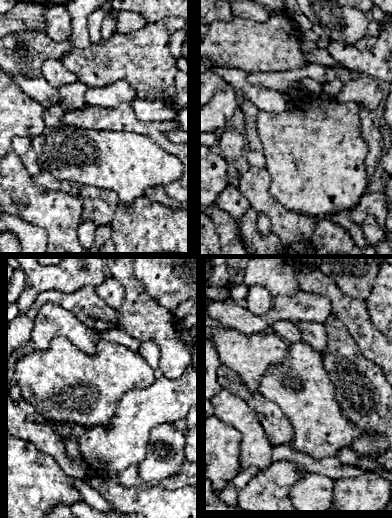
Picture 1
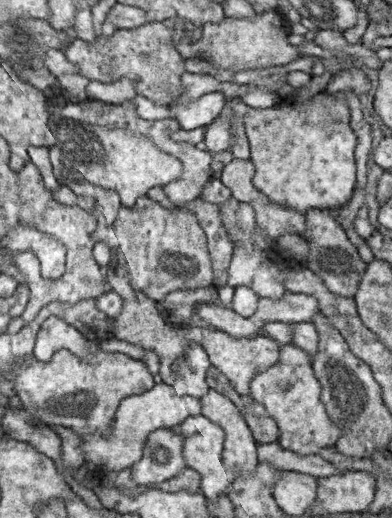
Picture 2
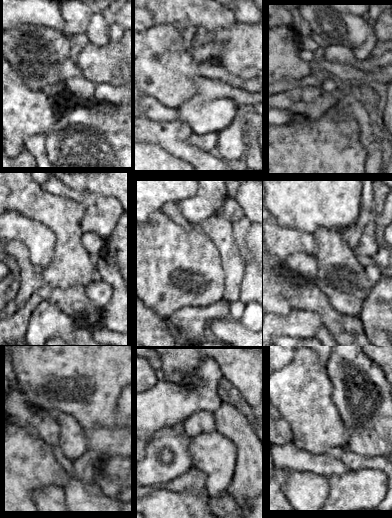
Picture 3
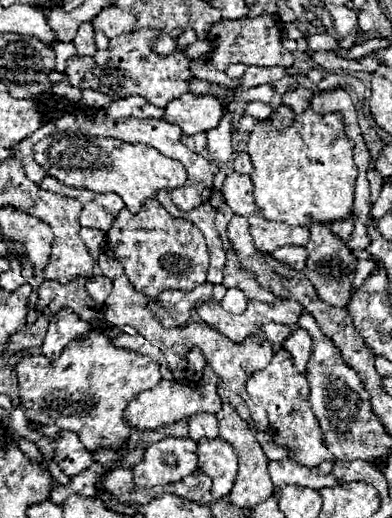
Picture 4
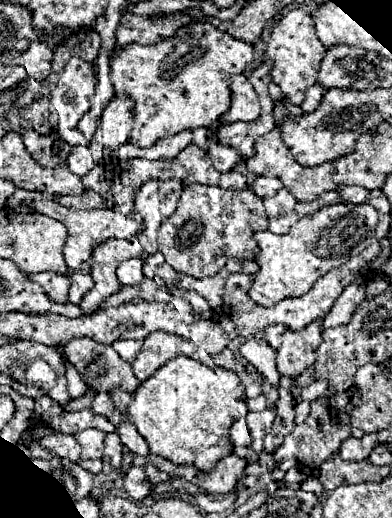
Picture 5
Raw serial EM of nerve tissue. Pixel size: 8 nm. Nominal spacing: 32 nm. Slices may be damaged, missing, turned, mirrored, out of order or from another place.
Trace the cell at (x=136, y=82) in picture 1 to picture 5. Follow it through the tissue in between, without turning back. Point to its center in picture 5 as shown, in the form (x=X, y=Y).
(x=344, y=348)

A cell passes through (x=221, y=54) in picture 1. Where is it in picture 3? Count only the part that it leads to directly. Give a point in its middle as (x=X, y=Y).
(x=274, y=54)

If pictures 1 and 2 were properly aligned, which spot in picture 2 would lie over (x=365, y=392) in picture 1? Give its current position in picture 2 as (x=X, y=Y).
(x=353, y=391)

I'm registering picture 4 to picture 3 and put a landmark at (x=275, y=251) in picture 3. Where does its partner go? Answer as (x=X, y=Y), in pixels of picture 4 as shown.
(x=262, y=241)

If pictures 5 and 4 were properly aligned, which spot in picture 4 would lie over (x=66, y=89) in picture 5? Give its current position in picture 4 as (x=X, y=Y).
(x=167, y=470)

